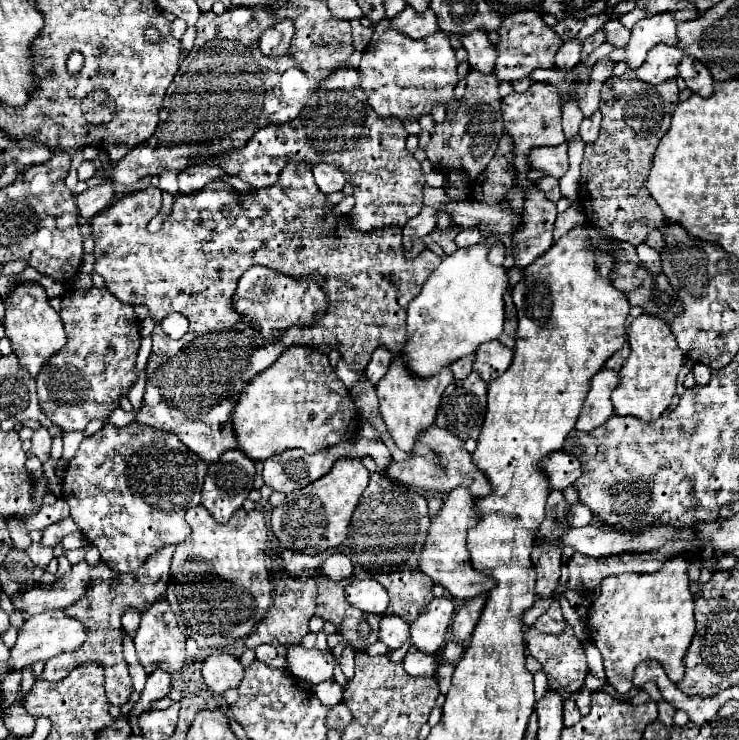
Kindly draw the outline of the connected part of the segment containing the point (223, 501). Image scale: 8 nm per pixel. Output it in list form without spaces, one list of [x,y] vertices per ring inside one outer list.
[[[229,450],[209,466],[209,472],[201,490],[201,504],[209,510],[209,514],[217,522],[227,522],[233,516],[233,512],[237,512],[247,500],[253,488],[253,480],[255,480],[255,462],[249,460],[241,450]]]

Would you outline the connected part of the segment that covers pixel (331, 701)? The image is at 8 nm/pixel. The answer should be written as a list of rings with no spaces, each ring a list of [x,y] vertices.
[[[329,680],[329,682],[321,682],[315,686],[315,696],[329,708],[337,706],[341,702],[341,696],[343,696],[343,688],[335,682],[335,680]]]

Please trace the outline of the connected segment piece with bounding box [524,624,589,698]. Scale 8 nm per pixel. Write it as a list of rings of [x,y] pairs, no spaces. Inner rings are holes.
[[[567,624],[565,632],[561,636],[543,636],[532,626],[525,630],[527,650],[533,658],[537,658],[543,664],[543,672],[549,678],[549,688],[559,692],[563,698],[567,698],[571,692],[577,692],[583,688],[583,680],[587,676],[587,660],[581,642],[577,640],[573,628]]]

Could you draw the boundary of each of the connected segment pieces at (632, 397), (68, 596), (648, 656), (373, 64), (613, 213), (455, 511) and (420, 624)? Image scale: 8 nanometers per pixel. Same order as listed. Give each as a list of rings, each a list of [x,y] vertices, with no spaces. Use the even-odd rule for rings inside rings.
[[[641,314],[633,320],[633,324],[627,330],[631,354],[625,360],[621,374],[621,384],[613,390],[611,400],[615,406],[615,412],[621,416],[635,416],[643,422],[657,420],[667,406],[671,404],[671,398],[675,394],[677,386],[677,374],[681,366],[685,364],[685,354],[677,346],[677,338],[669,330],[669,326],[659,320],[657,316]]]
[[[87,562],[73,564],[71,572],[67,572],[63,578],[49,586],[35,586],[23,594],[21,600],[13,600],[13,604],[27,614],[41,614],[55,608],[69,608],[69,604],[75,604],[85,596],[89,590],[89,576],[91,566]]]
[[[675,556],[659,572],[619,574],[601,582],[601,596],[587,614],[587,630],[603,656],[607,682],[619,694],[630,691],[633,672],[643,660],[657,660],[671,682],[683,678],[683,656],[695,636],[695,604],[687,568],[689,560]]]
[[[389,28],[369,50],[363,52],[359,66],[361,90],[365,92],[371,108],[381,118],[419,120],[441,104],[447,112],[457,110],[461,100],[455,98],[457,86],[457,58],[445,32],[415,40]]]
[[[635,76],[627,80],[613,80],[609,78],[601,88],[601,132],[599,138],[593,144],[585,146],[585,156],[581,162],[581,180],[579,180],[579,204],[583,212],[587,214],[587,220],[607,232],[609,238],[615,240],[627,240],[633,246],[641,244],[645,236],[661,228],[665,224],[665,216],[659,208],[659,204],[649,196],[649,190],[645,188],[645,180],[649,176],[649,168],[653,166],[653,156],[659,140],[669,130],[673,110],[679,102],[679,88],[677,80],[667,80],[663,84],[645,84],[637,80]]]
[[[457,488],[455,492],[449,492],[439,514],[431,520],[427,540],[421,548],[421,558],[419,558],[419,568],[425,576],[433,580],[433,584],[443,586],[451,596],[455,598],[473,598],[477,594],[489,592],[493,588],[493,580],[485,576],[477,576],[477,572],[471,566],[467,548],[465,548],[465,536],[467,528],[477,524],[477,516],[473,512],[473,496],[465,492],[465,488]]]
[[[451,596],[435,598],[425,606],[425,612],[411,624],[411,642],[425,654],[435,654],[447,640],[455,604]]]

